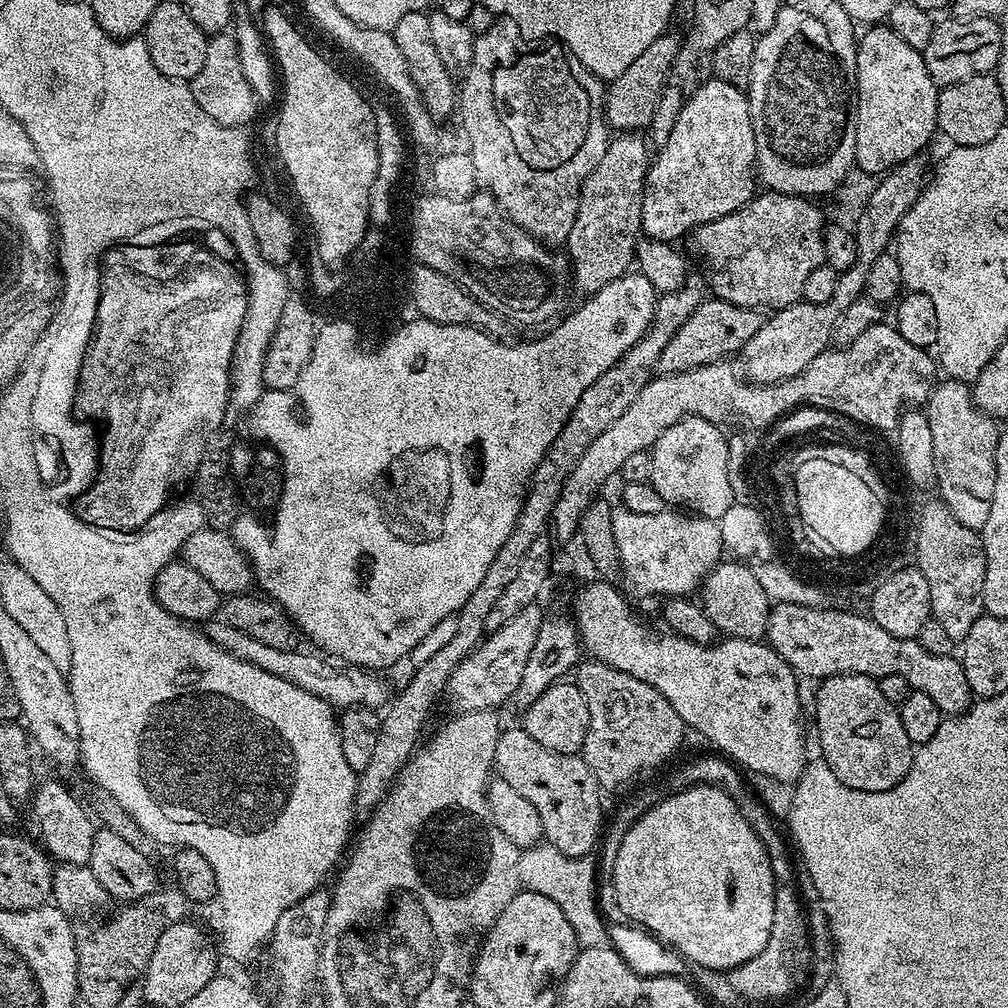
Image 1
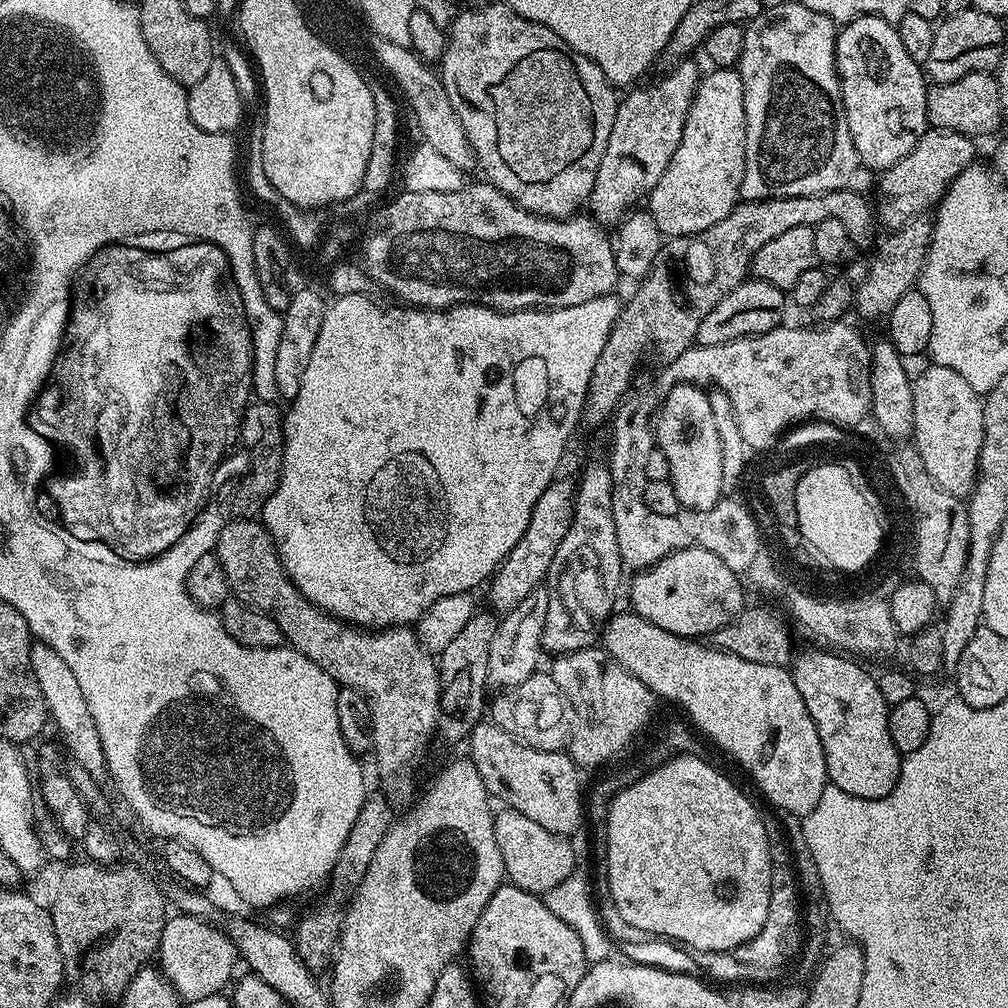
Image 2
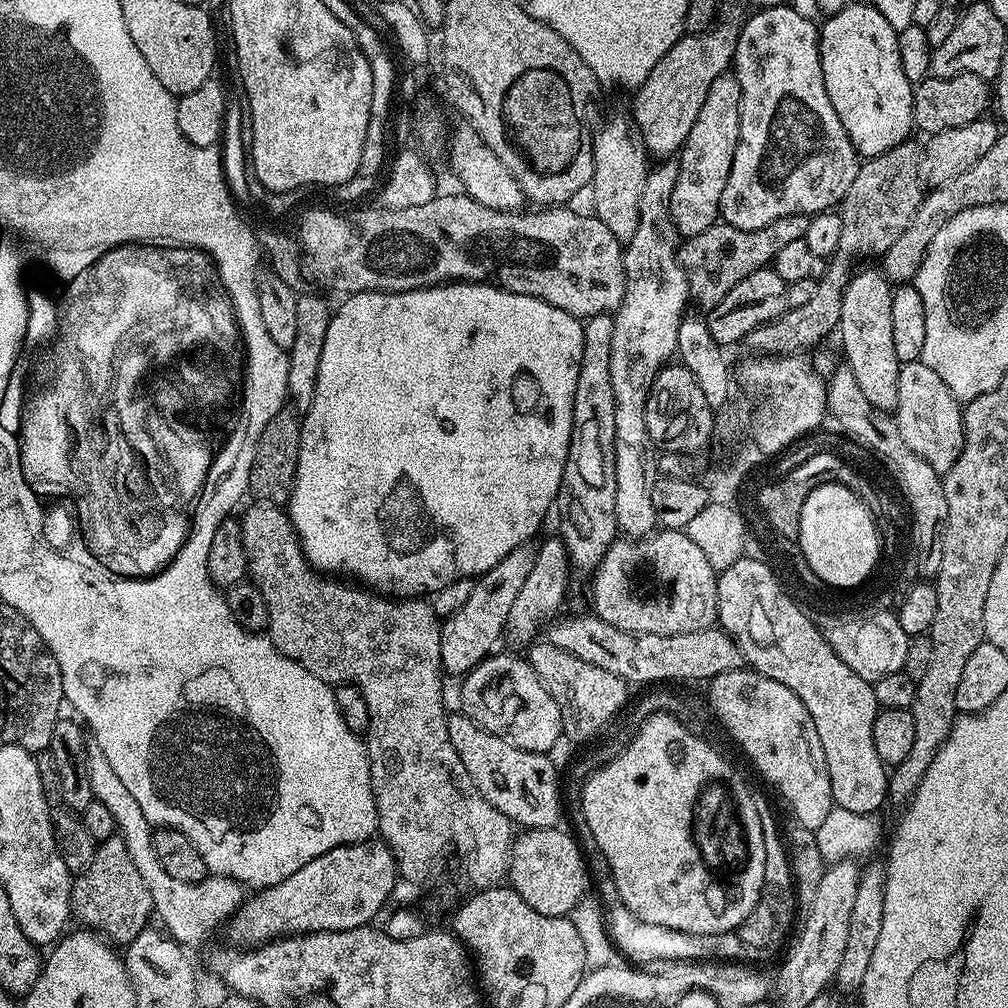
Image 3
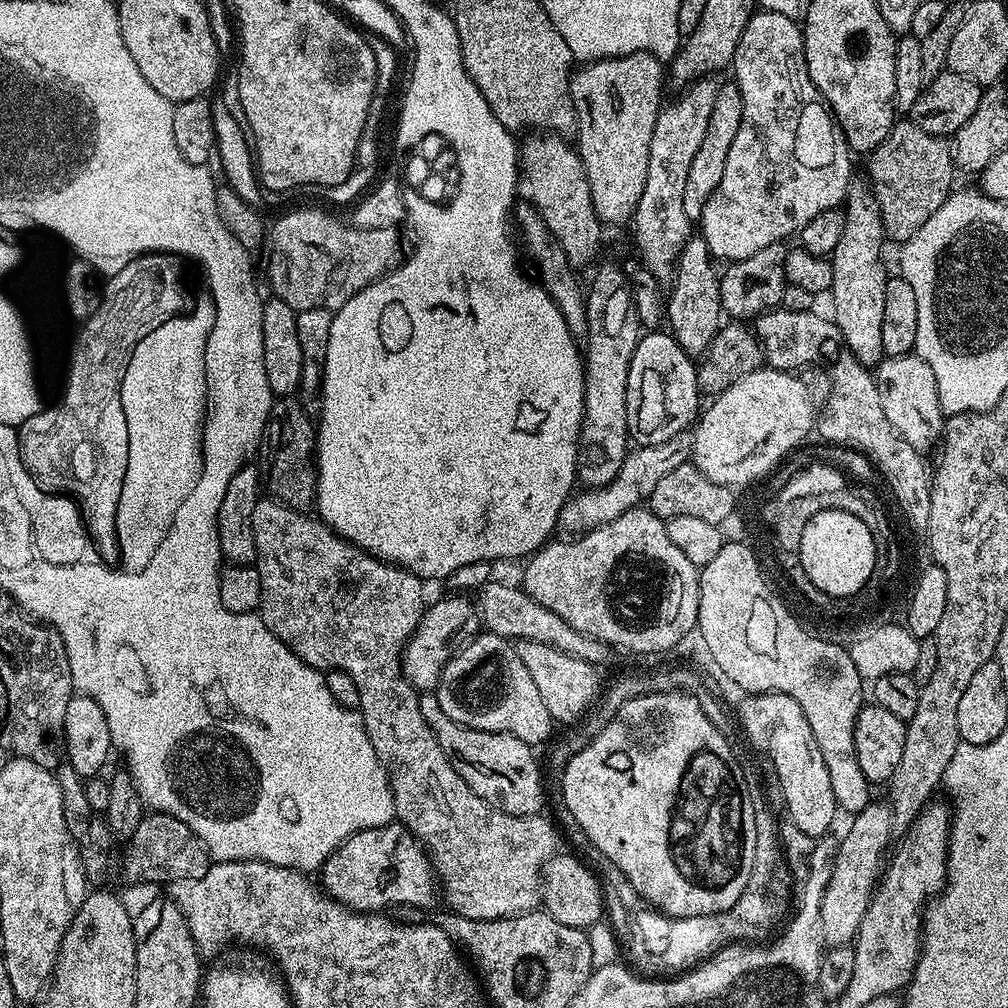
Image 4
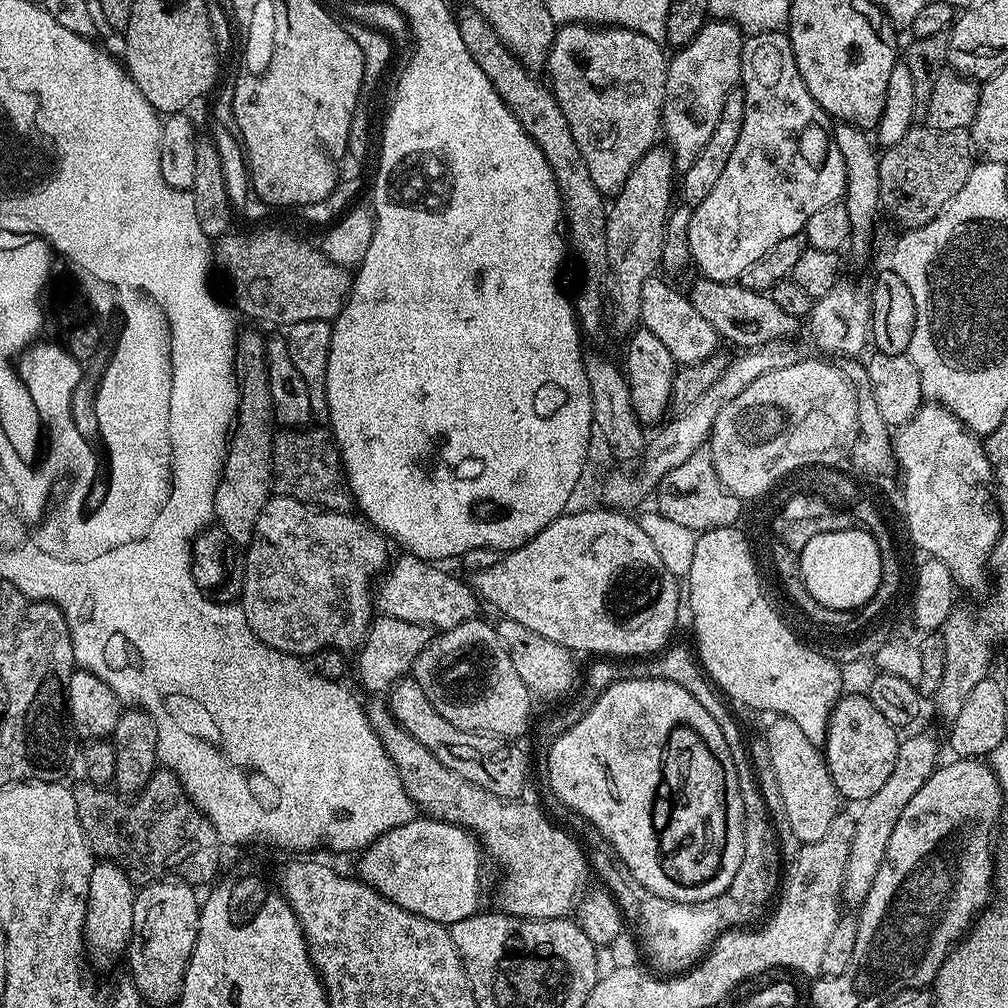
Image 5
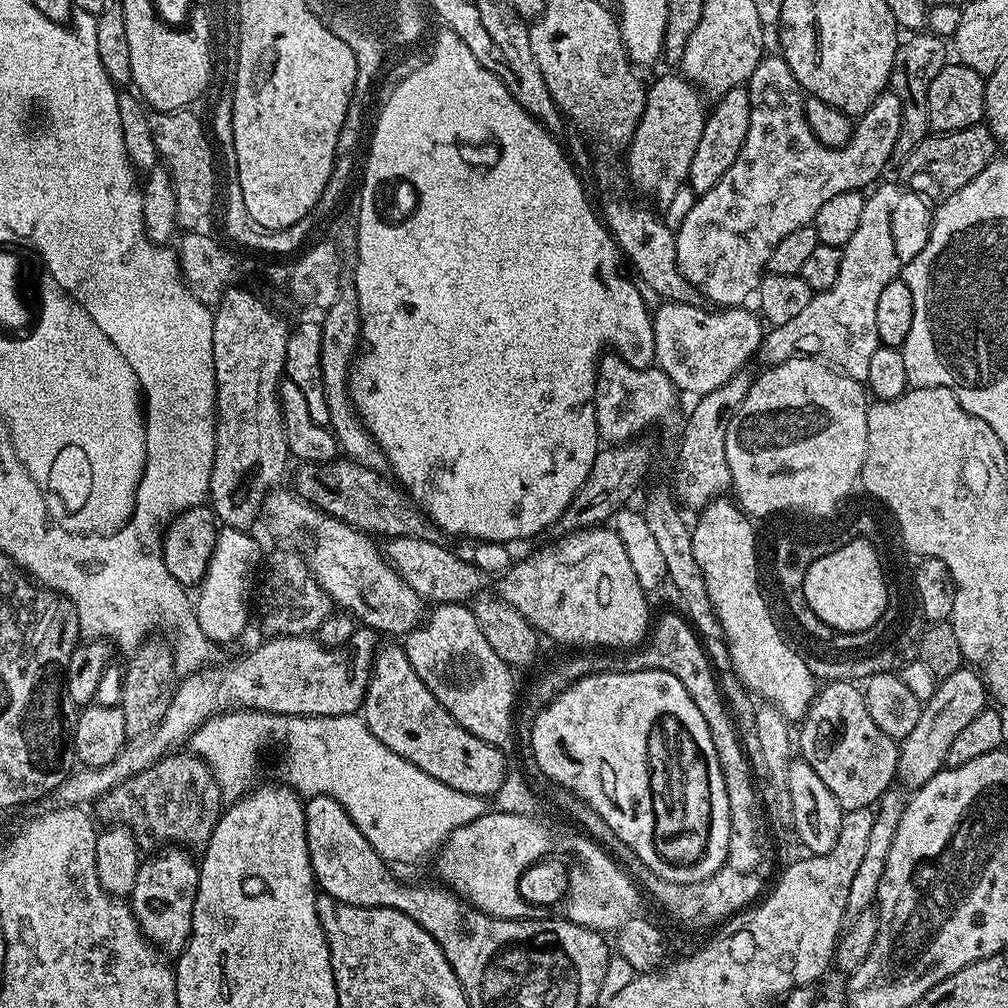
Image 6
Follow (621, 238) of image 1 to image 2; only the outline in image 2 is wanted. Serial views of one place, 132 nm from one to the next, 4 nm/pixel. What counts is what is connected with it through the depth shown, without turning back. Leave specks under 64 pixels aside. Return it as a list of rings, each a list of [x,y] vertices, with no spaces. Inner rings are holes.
[[[695,59],[681,60],[674,68],[663,73],[661,80],[645,88],[636,86],[628,97],[616,105],[614,126],[594,178],[594,186],[586,201],[586,208],[601,226],[619,225],[629,210],[645,199],[654,190],[658,178],[666,174],[670,158],[682,140],[686,114],[692,105],[696,88],[700,84],[701,69],[696,69]]]

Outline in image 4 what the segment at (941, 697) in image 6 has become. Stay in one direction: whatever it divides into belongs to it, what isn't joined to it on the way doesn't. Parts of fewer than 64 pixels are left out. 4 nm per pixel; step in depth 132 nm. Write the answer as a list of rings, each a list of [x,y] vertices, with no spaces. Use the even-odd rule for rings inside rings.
[[[870,802],[851,817],[852,825],[845,830],[844,837],[839,837],[836,845],[830,882],[826,882],[820,903],[820,934],[825,945],[852,944],[857,930],[862,926],[868,903],[872,901],[874,887],[882,870],[880,858],[888,846],[888,838],[894,834],[892,809],[887,803],[876,803]]]

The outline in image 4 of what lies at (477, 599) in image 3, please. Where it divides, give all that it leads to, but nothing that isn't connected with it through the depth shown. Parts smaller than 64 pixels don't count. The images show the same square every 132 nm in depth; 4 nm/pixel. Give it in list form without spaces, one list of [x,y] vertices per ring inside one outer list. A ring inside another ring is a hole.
[[[448,594],[445,600],[436,600],[424,609],[424,617],[418,622],[416,632],[408,639],[402,657],[402,675],[417,690],[435,689],[445,662],[464,647],[481,631],[477,605],[458,594]]]

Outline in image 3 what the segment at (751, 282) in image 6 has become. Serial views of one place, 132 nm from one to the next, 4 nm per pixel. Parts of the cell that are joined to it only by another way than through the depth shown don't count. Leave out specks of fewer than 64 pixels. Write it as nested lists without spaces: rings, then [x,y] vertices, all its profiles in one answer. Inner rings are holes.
[[[785,6],[782,8],[761,8],[753,11],[745,19],[744,26],[740,30],[740,37],[738,38],[738,46],[736,47],[736,55],[734,57],[734,75],[738,86],[740,87],[740,137],[738,138],[738,146],[734,150],[734,162],[730,166],[730,178],[726,178],[726,190],[722,190],[722,198],[720,199],[720,215],[719,219],[725,224],[734,226],[738,230],[758,230],[762,226],[770,226],[770,222],[774,222],[778,218],[786,218],[787,216],[815,216],[817,212],[826,212],[835,209],[840,201],[844,199],[845,185],[840,184],[840,140],[842,144],[842,129],[840,126],[840,119],[838,114],[834,114],[834,106],[830,102],[830,94],[826,94],[826,82],[822,78],[822,66],[820,65],[820,34],[817,25],[811,19],[802,17],[798,14],[798,10],[792,6]]]

